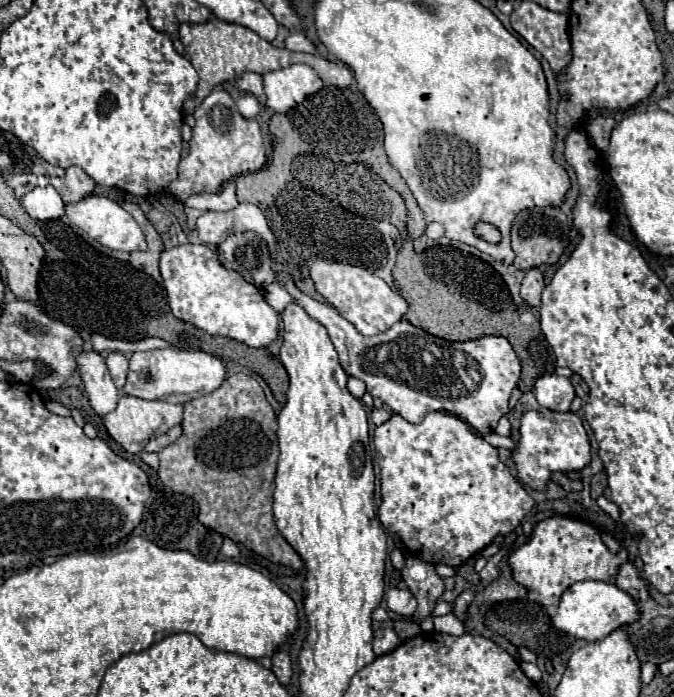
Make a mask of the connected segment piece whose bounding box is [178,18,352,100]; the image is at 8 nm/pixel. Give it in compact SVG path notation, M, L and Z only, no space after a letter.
M210 18L206 24L198 24L198 26L180 24L178 36L180 36L180 42L184 44L184 50L188 52L186 58L192 62L192 66L196 68L196 72L200 76L200 84L196 90L198 100L204 100L214 90L214 86L218 86L222 82L238 80L244 72L266 74L266 72L272 72L272 70L278 70L299 62L305 62L308 66L312 66L324 84L346 88L352 82L352 72L342 64L330 62L330 60L320 58L320 56L292 52L286 48L272 46L270 42L260 38L250 28L244 28L238 24L228 24L228 22L222 22L218 18Z

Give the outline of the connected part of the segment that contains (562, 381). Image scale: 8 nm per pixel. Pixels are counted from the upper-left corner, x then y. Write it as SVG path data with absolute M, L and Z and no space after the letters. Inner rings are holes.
M556 374L538 378L536 386L534 386L534 394L542 408L556 410L556 412L568 412L572 400L576 396L572 382L564 376L556 376Z

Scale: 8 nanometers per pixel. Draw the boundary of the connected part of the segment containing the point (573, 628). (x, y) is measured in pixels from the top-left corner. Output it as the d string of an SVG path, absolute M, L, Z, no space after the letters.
M584 580L584 582L572 584L562 594L556 616L552 616L552 626L568 636L596 642L596 640L604 640L612 630L616 630L624 624L634 624L636 620L638 620L638 606L632 596L622 592L612 582Z

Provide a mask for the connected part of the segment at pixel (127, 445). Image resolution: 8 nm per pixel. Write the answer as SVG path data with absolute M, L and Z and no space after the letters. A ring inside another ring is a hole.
M120 396L116 410L112 410L110 414L104 416L104 426L108 430L108 434L130 454L140 454L144 450L144 446L148 444L150 438L160 436L164 432L168 432L172 426L182 424L182 412L184 406L182 404L168 404L168 402L150 402L150 400L142 400L142 398L134 398L134 396Z

